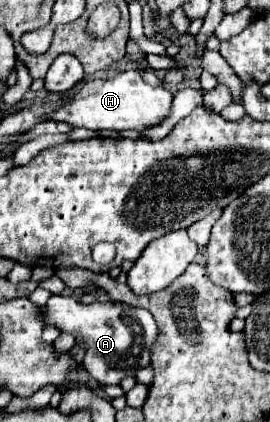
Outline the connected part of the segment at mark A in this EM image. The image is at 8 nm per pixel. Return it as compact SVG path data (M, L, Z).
M52 296L40 308L44 322L56 326L60 332L72 334L76 344L84 344L84 370L100 384L120 384L126 376L136 376L136 372L150 364L150 348L152 340L158 336L156 322L152 314L144 308L134 308L120 302L94 302L94 304L80 304L74 298L66 296Z

